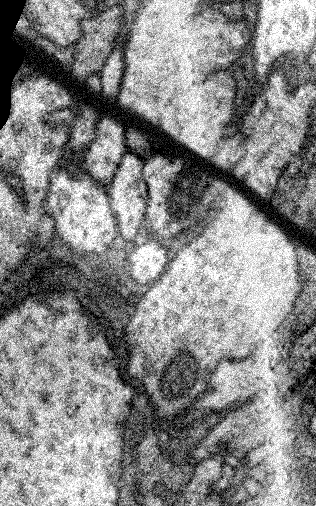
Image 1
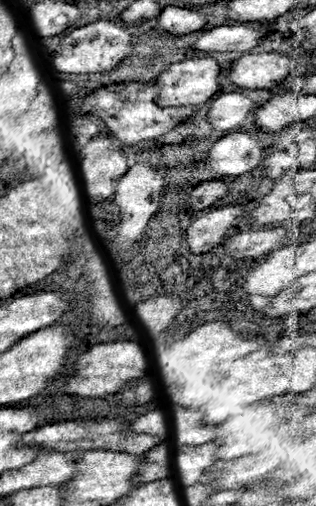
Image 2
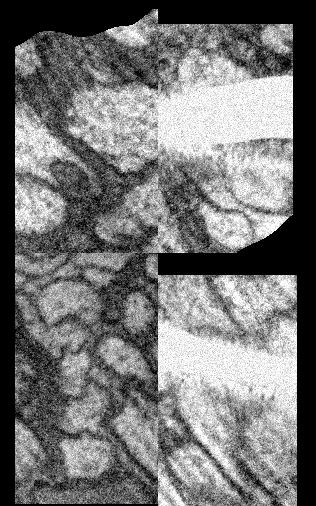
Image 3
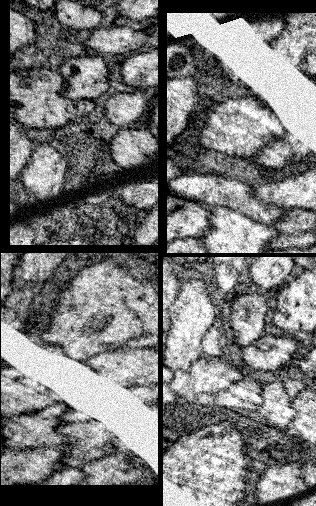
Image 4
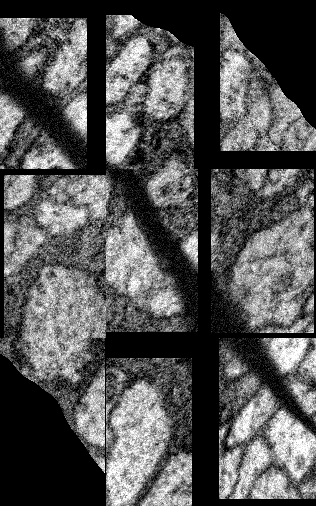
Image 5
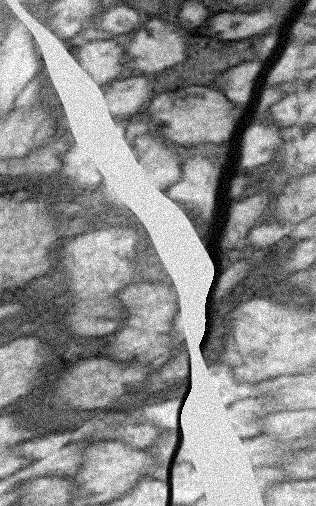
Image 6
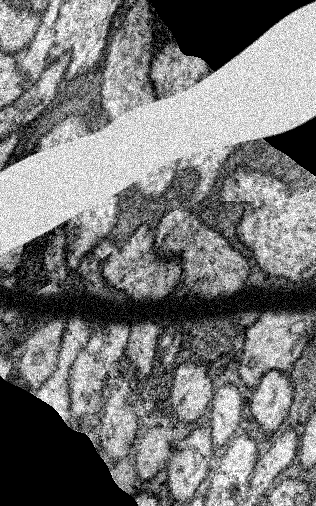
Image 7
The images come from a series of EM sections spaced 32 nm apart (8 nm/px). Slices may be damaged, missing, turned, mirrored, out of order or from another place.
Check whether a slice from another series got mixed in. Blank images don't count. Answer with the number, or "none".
1

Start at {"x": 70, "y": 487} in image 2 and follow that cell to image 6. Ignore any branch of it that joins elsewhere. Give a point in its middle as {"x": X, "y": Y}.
{"x": 110, "y": 470}

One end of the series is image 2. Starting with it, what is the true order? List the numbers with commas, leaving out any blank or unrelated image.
2, 4, 5, 6, 7, 3

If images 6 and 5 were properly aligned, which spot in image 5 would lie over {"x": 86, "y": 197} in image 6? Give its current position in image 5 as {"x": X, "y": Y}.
{"x": 87, "y": 231}

